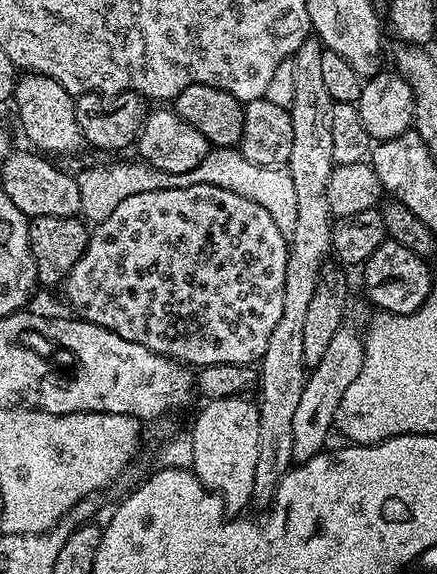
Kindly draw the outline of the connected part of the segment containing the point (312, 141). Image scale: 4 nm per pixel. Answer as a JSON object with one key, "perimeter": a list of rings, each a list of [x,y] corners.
{"perimeter":[[[310,38],[299,46],[299,50],[291,58],[294,64],[295,94],[289,106],[292,127],[291,158],[288,162],[291,182],[295,182],[295,200],[299,202],[299,210],[295,216],[295,230],[289,240],[289,257],[287,258],[287,282],[285,283],[283,314],[275,325],[275,331],[267,341],[267,350],[259,361],[261,400],[257,404],[259,410],[259,462],[255,462],[255,486],[253,487],[254,505],[268,509],[272,505],[279,482],[284,478],[294,463],[293,447],[295,434],[291,434],[291,422],[295,419],[295,409],[299,406],[299,397],[303,395],[303,386],[307,379],[307,369],[303,358],[303,325],[307,323],[307,309],[311,307],[311,298],[315,298],[317,283],[321,280],[321,269],[326,267],[333,246],[333,225],[327,202],[327,182],[334,170],[333,162],[333,106],[335,101],[327,94],[327,86],[323,82],[322,59],[326,49],[320,40]]]}

